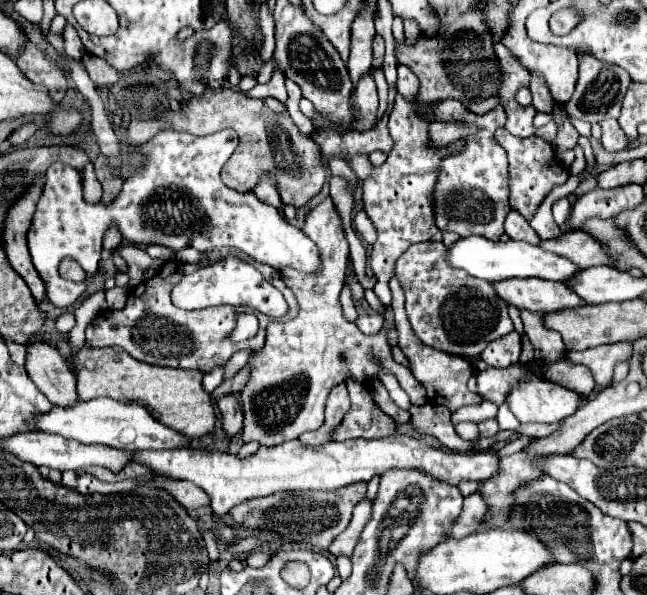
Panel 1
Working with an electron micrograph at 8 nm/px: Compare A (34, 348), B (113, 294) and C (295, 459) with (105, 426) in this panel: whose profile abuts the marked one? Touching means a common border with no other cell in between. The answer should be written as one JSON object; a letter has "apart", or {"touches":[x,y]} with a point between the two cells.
{"A":{"touches":[66,406]},"B":"apart","C":{"touches":[163,449]}}

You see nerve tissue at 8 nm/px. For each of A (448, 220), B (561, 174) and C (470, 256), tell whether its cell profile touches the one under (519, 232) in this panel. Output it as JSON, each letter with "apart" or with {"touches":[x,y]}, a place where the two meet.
{"A":{"touches":[504,220]},"B":{"touches":[520,213]},"C":{"touches":[526,241]}}

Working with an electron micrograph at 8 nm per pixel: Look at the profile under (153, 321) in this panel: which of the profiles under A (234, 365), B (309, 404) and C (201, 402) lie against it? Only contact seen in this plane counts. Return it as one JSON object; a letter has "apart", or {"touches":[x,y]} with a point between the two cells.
{"A":{"touches":[235,353]},"B":{"touches":[264,342]},"C":{"touches":[142,360]}}

